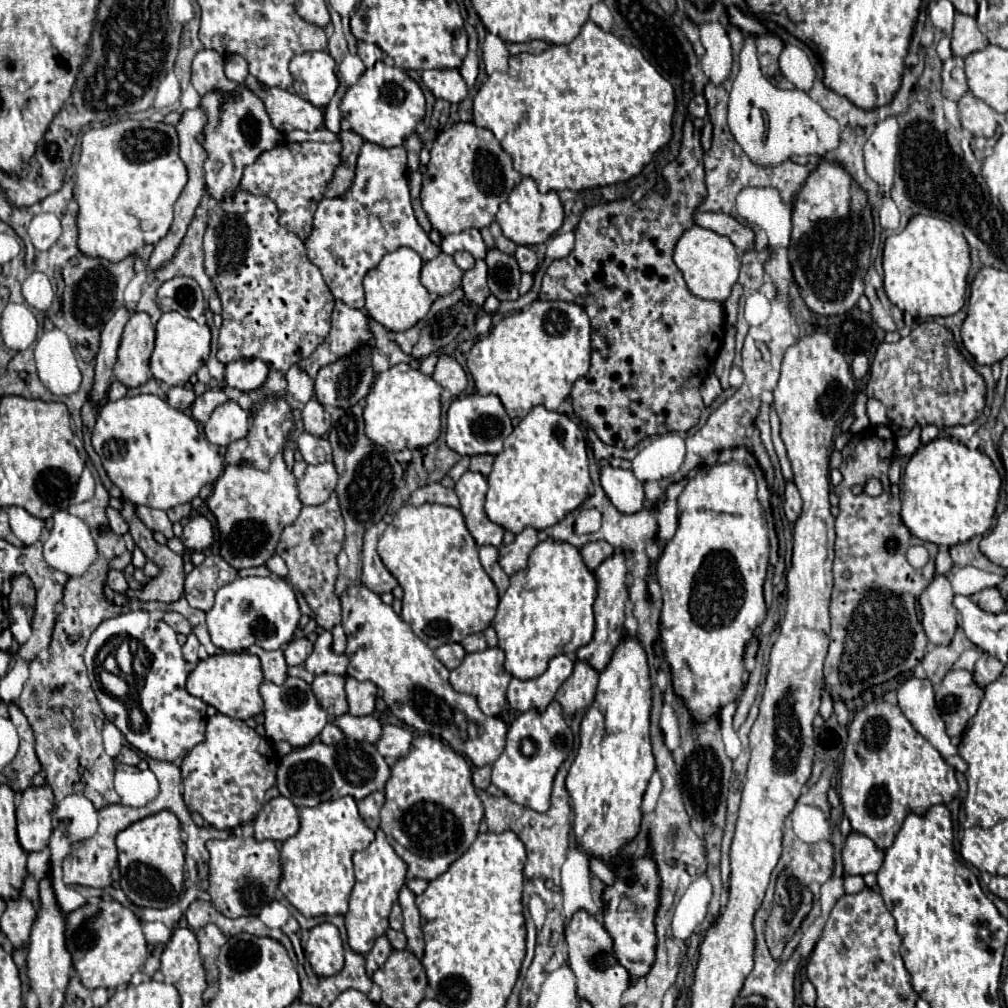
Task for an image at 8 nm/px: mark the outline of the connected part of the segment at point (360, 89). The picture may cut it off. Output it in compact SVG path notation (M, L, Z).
M378 61L372 69L366 69L356 85L346 91L340 103L340 111L342 117L350 123L352 131L358 133L364 141L380 147L396 147L402 145L406 137L414 133L416 123L422 121L426 113L426 101L422 89L414 79L408 77L406 71Z

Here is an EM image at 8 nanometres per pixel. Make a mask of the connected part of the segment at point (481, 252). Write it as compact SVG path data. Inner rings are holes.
M468 229L456 235L446 235L442 241L442 251L448 255L454 255L456 251L468 251L474 259L486 257L486 245L478 229Z

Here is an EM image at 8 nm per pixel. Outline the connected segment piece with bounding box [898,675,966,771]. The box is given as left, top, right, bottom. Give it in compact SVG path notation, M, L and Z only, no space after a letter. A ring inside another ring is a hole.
M910 675L898 689L898 707L910 719L914 729L940 751L948 765L952 765L958 771L966 771L966 763L960 759L956 745L946 733L946 725L936 709L930 679Z

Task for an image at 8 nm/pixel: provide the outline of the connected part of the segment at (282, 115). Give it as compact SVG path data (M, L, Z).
M248 75L244 83L266 103L266 111L270 111L270 119L274 127L278 127L278 131L282 133L288 133L294 129L316 131L318 127L322 127L324 123L322 109L314 107L312 103L298 97L296 93L278 89L278 87L268 87L264 91L252 75Z

